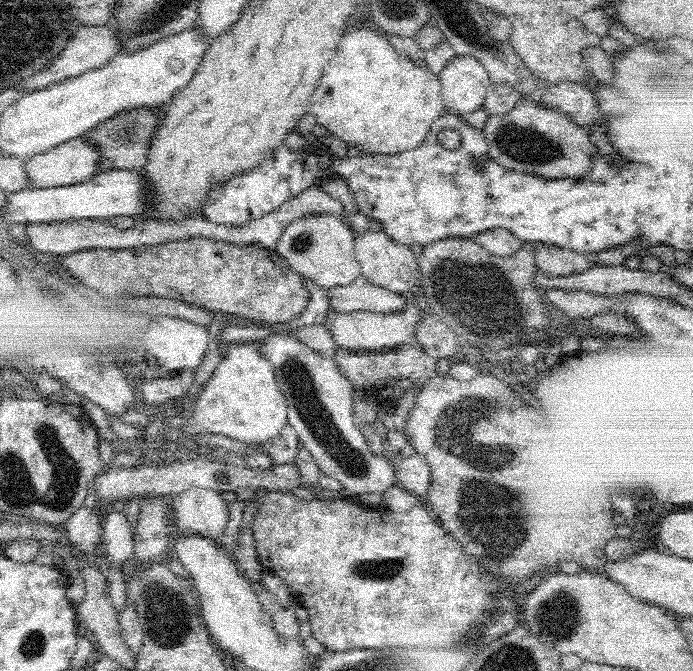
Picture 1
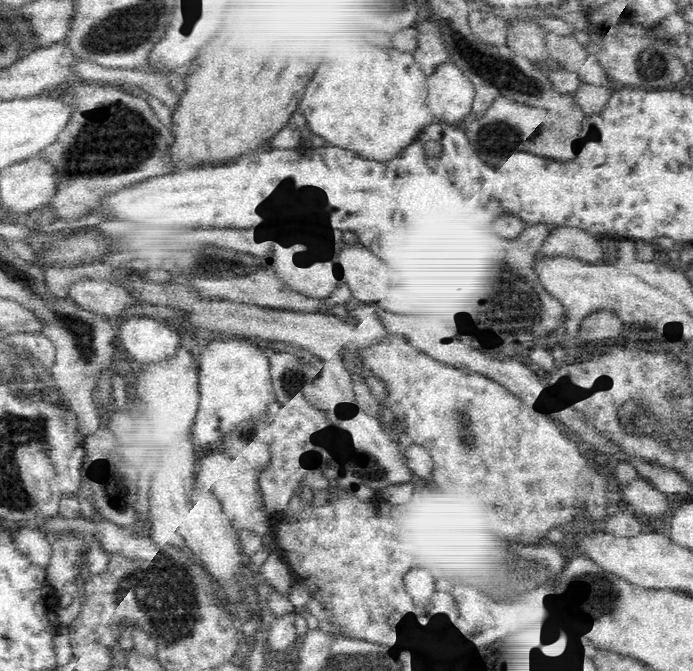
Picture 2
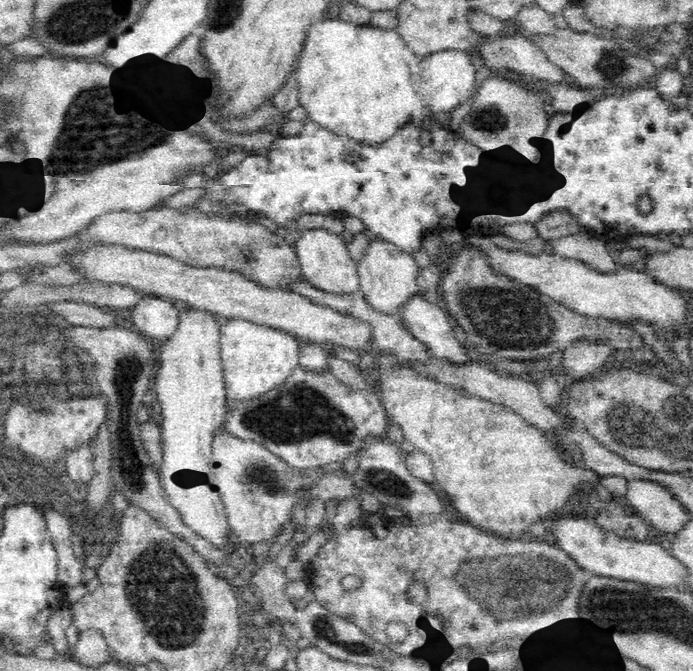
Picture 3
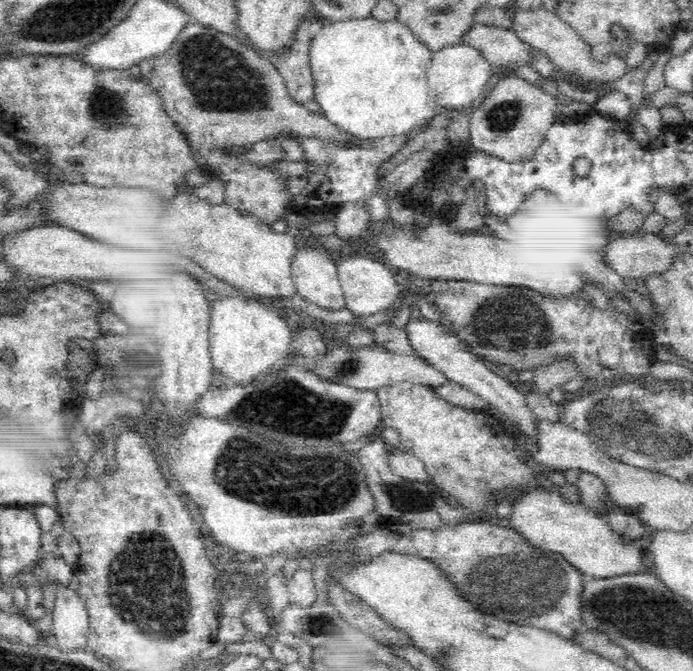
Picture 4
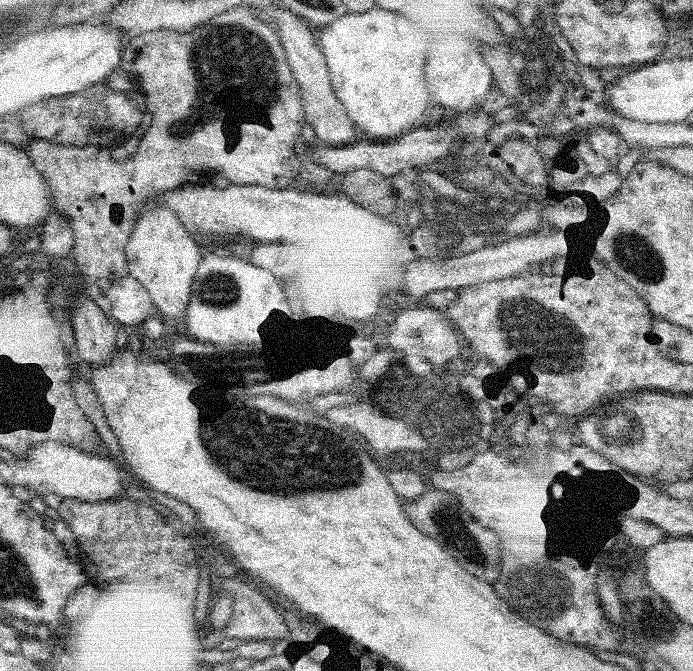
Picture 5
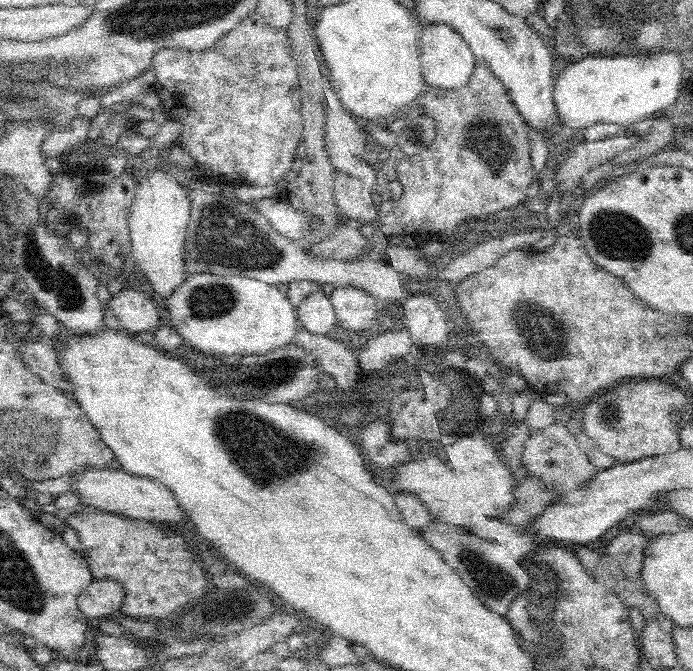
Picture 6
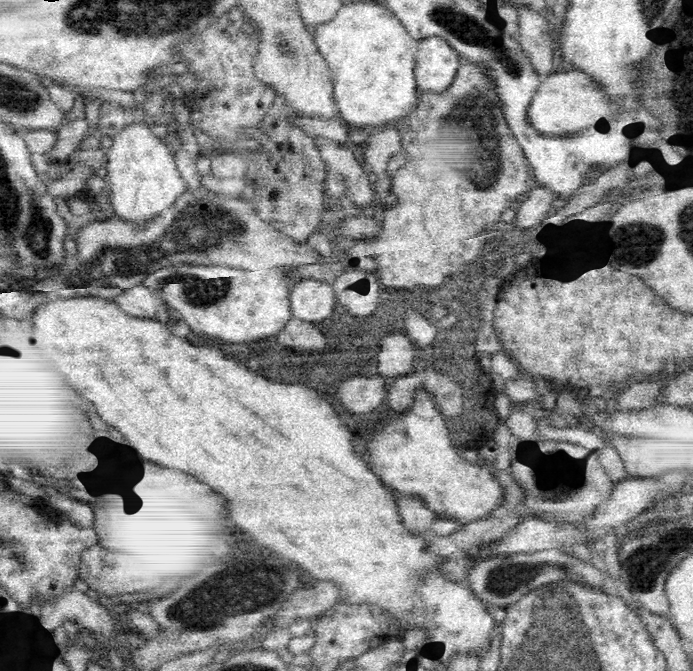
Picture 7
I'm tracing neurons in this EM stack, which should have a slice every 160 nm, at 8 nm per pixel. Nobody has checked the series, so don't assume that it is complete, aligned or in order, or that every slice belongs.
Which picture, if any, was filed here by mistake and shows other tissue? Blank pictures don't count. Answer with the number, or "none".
none

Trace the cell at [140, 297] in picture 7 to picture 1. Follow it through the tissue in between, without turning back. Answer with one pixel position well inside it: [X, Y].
[175, 343]

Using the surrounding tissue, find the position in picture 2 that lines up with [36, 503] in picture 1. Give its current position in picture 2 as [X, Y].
[28, 513]

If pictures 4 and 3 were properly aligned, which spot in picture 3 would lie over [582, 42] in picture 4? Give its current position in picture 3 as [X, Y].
[569, 41]

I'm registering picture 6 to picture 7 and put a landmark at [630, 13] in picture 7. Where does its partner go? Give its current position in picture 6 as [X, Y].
[637, 0]

